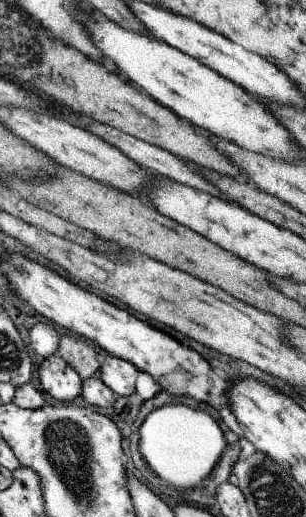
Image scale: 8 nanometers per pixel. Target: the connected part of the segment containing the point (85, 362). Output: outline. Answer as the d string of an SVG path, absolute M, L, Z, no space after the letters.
M67 334L60 336L57 353L73 366L82 380L97 375L100 368L97 353L89 343L81 340L81 337Z

